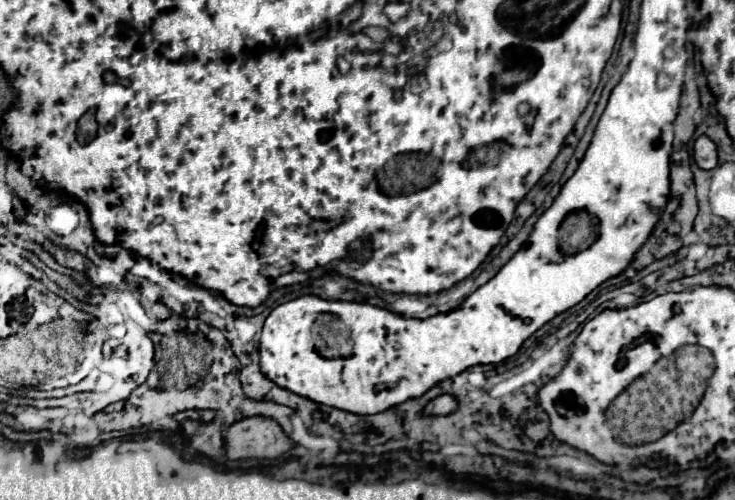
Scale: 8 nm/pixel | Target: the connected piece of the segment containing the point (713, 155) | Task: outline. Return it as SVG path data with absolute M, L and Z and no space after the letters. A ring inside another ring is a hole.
M701 135L695 141L693 157L701 169L715 169L717 167L717 145L707 135Z

